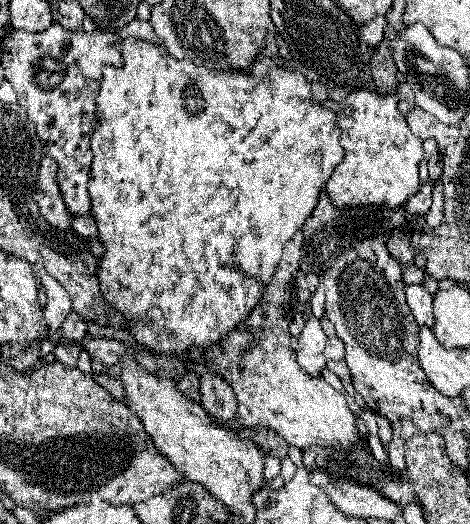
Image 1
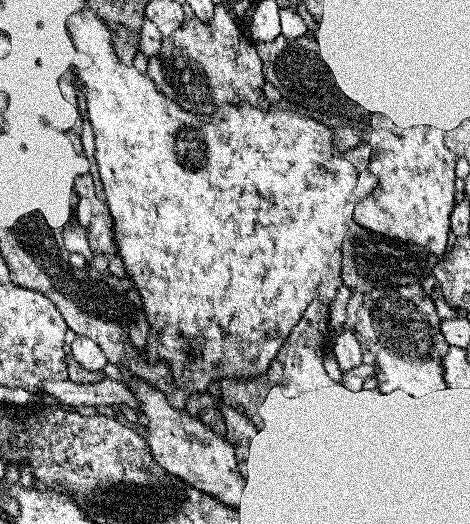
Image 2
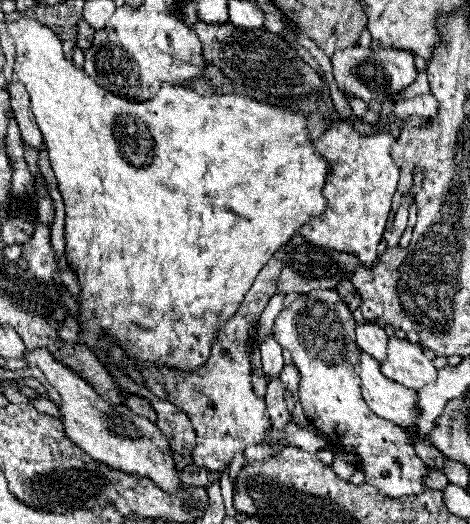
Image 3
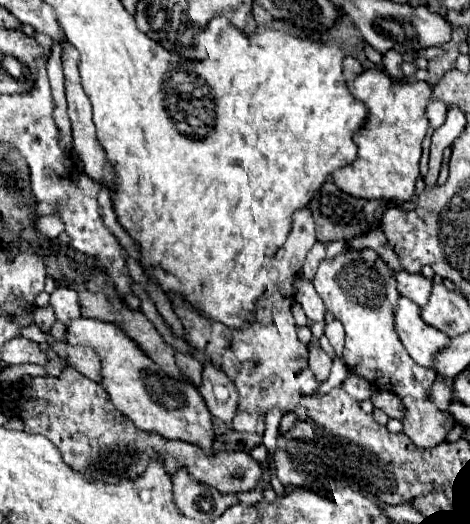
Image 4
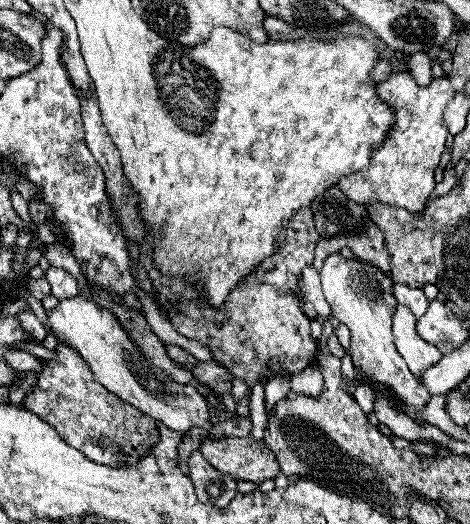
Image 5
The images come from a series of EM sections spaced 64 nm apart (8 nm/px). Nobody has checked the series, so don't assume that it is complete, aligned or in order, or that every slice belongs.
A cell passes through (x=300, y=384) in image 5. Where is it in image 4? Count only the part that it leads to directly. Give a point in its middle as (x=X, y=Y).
(x=305, y=383)

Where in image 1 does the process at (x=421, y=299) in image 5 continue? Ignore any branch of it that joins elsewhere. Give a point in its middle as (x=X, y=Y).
(x=419, y=303)

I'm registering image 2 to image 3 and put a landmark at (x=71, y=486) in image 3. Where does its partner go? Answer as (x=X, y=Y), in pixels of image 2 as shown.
(x=149, y=505)

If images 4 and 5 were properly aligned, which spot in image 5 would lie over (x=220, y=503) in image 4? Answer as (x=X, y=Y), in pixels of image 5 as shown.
(x=228, y=491)

